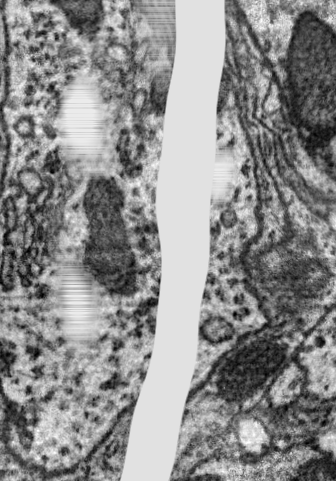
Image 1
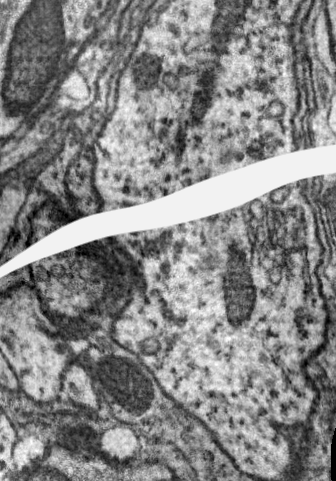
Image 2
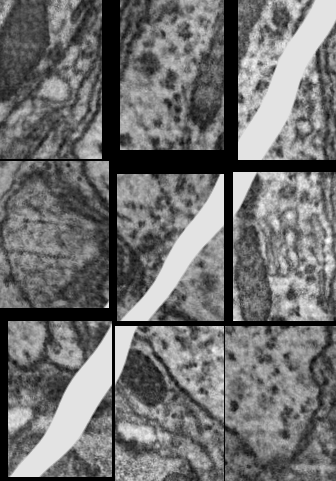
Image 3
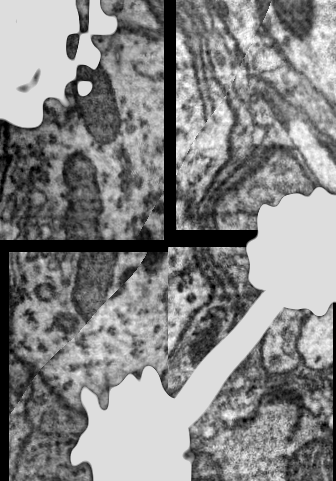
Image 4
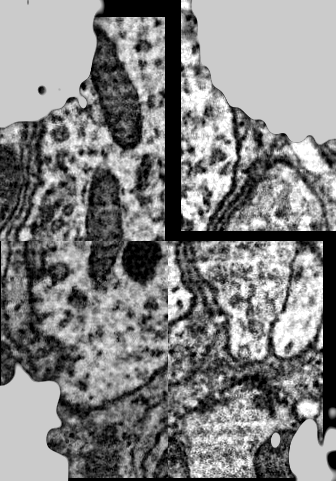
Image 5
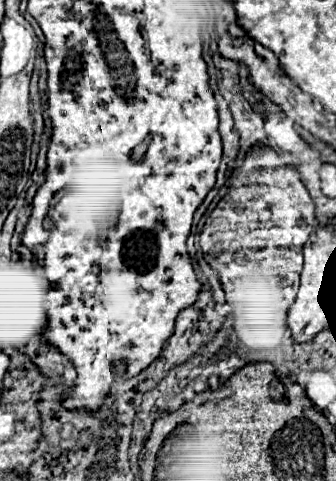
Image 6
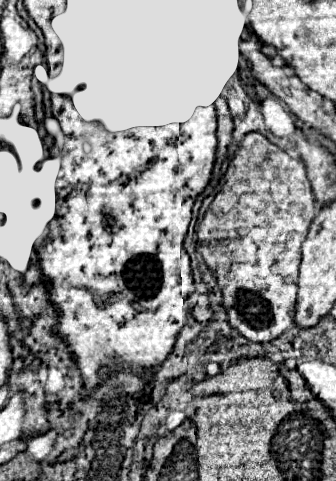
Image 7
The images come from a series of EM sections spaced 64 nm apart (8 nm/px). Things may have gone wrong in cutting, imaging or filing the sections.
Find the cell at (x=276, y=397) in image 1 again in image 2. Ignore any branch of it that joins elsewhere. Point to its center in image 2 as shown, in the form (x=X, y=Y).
(x=77, y=386)

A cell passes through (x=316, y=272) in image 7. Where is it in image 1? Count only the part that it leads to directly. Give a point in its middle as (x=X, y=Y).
(x=331, y=351)

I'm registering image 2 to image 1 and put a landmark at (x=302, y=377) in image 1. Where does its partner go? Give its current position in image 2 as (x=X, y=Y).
(x=67, y=389)

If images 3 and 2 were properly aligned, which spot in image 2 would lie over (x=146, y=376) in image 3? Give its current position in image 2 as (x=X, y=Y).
(x=135, y=381)

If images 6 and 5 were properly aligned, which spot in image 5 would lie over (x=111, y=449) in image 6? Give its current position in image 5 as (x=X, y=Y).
(x=113, y=457)

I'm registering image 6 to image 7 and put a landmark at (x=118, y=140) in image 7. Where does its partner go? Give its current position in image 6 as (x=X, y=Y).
(x=116, y=115)

